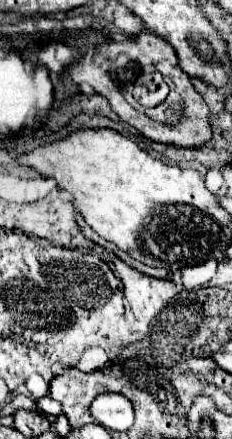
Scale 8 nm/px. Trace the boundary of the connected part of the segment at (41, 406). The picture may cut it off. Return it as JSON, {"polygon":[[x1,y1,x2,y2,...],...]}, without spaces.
{"polygon":[[48,396,38,398,38,400,36,400,36,408,38,408,40,412,44,412,46,416,56,416,56,414,60,414,60,412,62,412,60,402,56,402,56,400,48,398]]}

